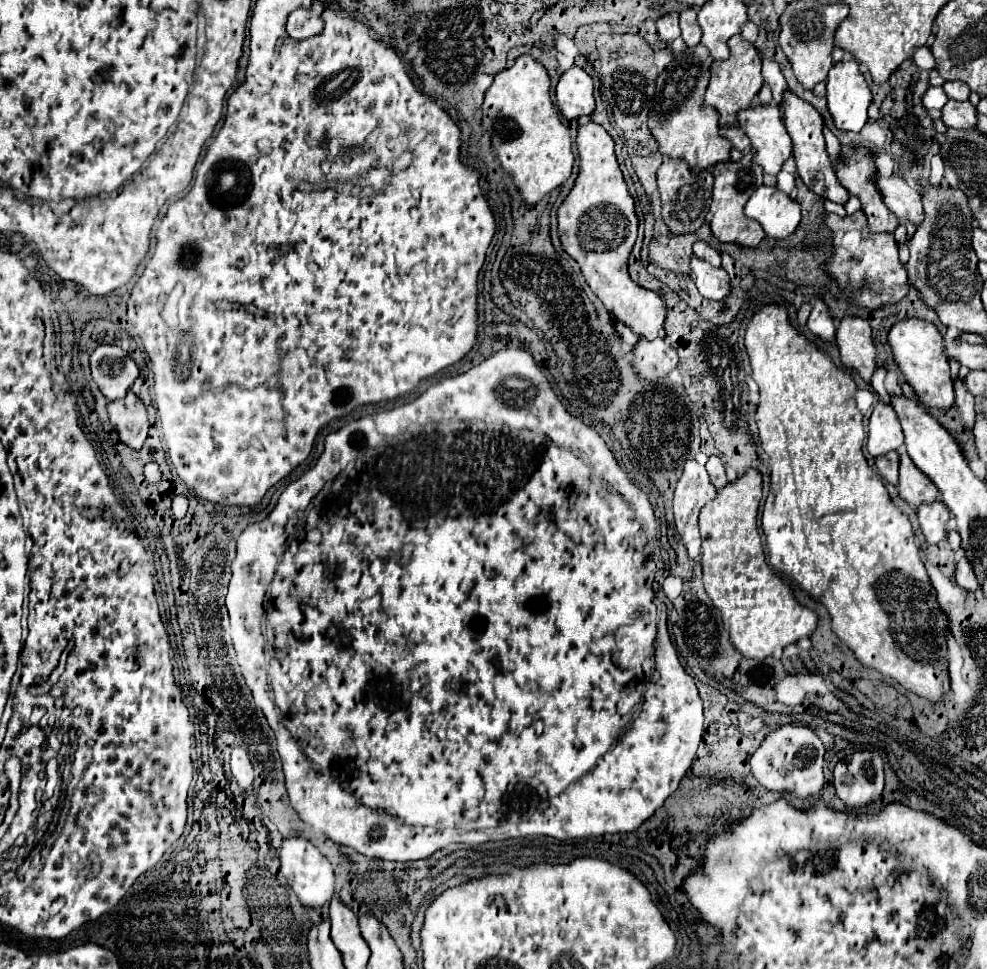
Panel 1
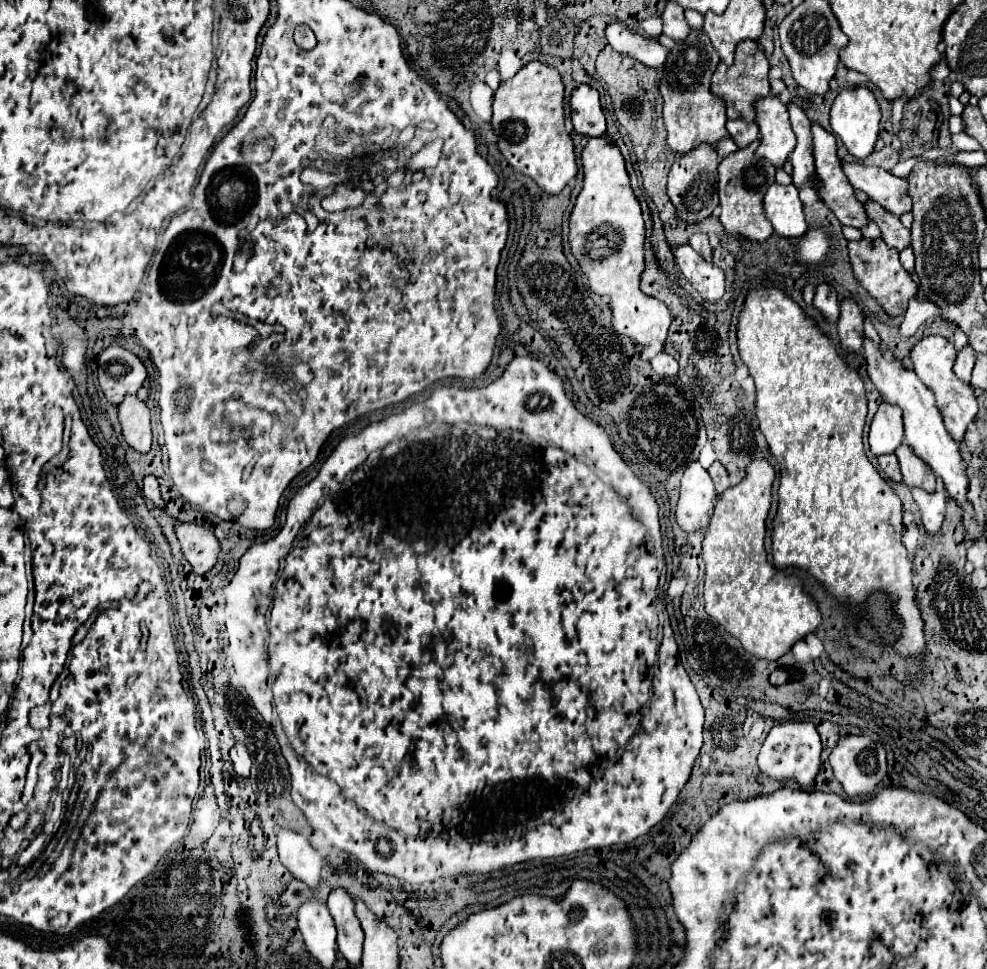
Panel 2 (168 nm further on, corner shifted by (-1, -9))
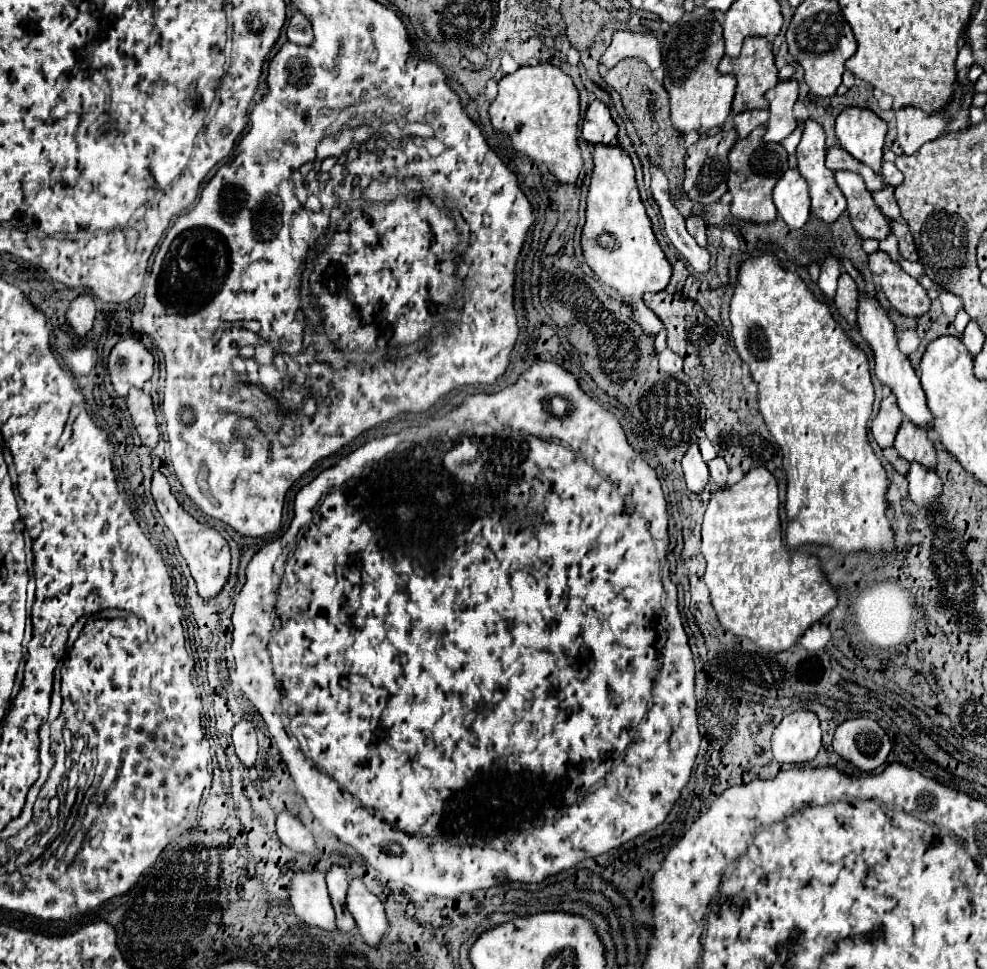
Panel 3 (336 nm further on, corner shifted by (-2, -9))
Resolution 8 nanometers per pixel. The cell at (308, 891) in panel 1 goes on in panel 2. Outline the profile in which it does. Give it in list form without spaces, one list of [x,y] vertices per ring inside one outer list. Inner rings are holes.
[[[280,829],[278,831],[278,853],[280,861],[284,863],[290,873],[304,881],[308,887],[316,887],[322,881],[322,867],[324,859],[318,855],[318,851],[292,829]]]

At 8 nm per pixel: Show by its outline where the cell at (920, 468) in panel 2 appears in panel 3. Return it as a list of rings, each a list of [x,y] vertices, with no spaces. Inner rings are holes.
[[[903,421],[893,447],[909,463],[917,461],[919,465],[925,465],[927,469],[935,469],[935,449],[933,449],[933,443],[929,441],[925,429],[919,429],[913,423]]]

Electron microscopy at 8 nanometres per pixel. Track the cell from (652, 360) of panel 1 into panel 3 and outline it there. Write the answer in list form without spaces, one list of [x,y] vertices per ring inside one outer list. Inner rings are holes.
[[[665,349],[663,353],[659,353],[659,367],[665,373],[677,373],[683,369],[683,361],[679,355],[675,355],[671,349]]]

